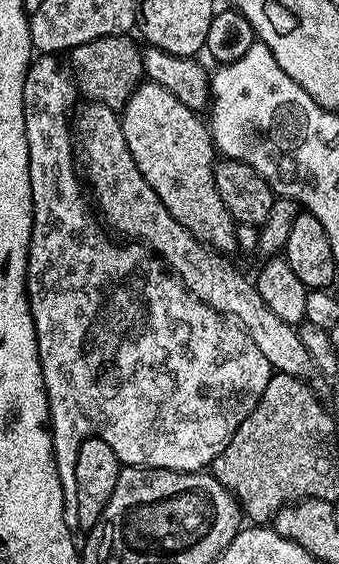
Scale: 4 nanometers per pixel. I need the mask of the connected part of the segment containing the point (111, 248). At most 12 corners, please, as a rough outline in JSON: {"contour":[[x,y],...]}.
{"contour":[[56,56],[23,87],[25,293],[65,522],[89,437],[200,473],[263,351],[95,216]]}

